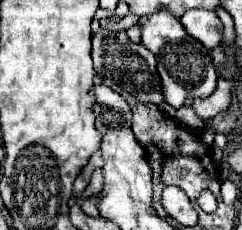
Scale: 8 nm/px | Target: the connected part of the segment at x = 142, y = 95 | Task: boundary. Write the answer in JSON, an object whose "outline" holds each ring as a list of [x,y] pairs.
{"outline":[[[99,27],[99,31],[93,33],[91,43],[93,43],[93,51],[91,51],[93,67],[95,67],[97,77],[109,79],[111,83],[115,83],[119,89],[133,95],[141,103],[155,103],[155,105],[165,103],[161,77],[157,73],[157,59],[147,47],[143,47],[141,43],[133,43],[127,37],[127,31],[115,31],[113,33],[105,27]]]}

